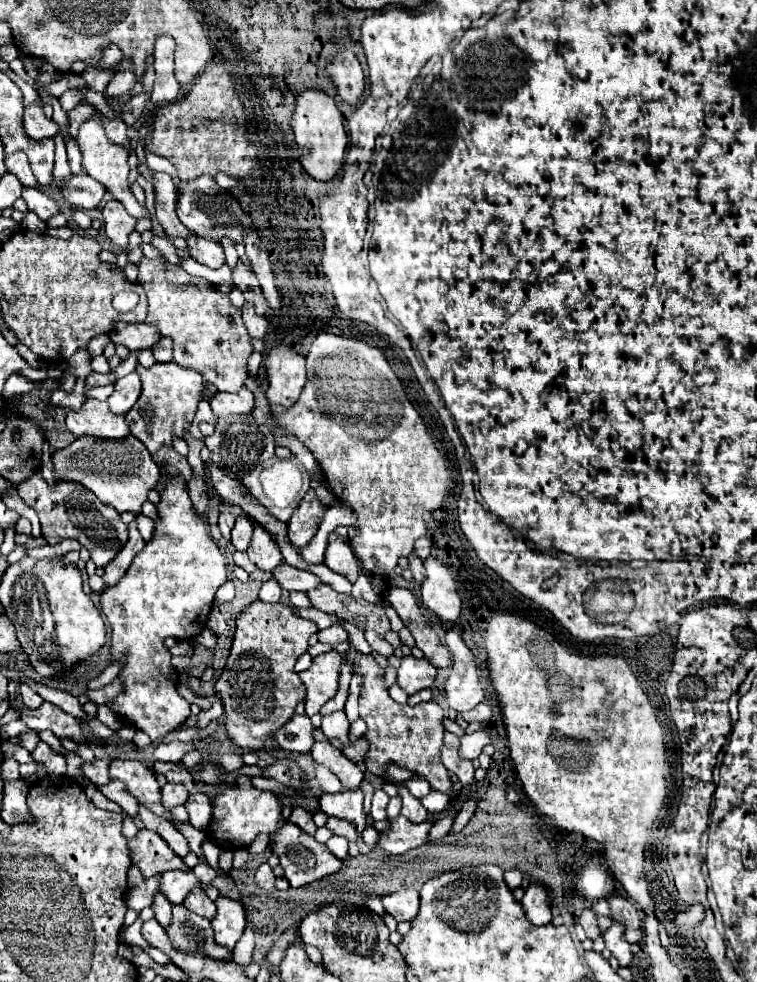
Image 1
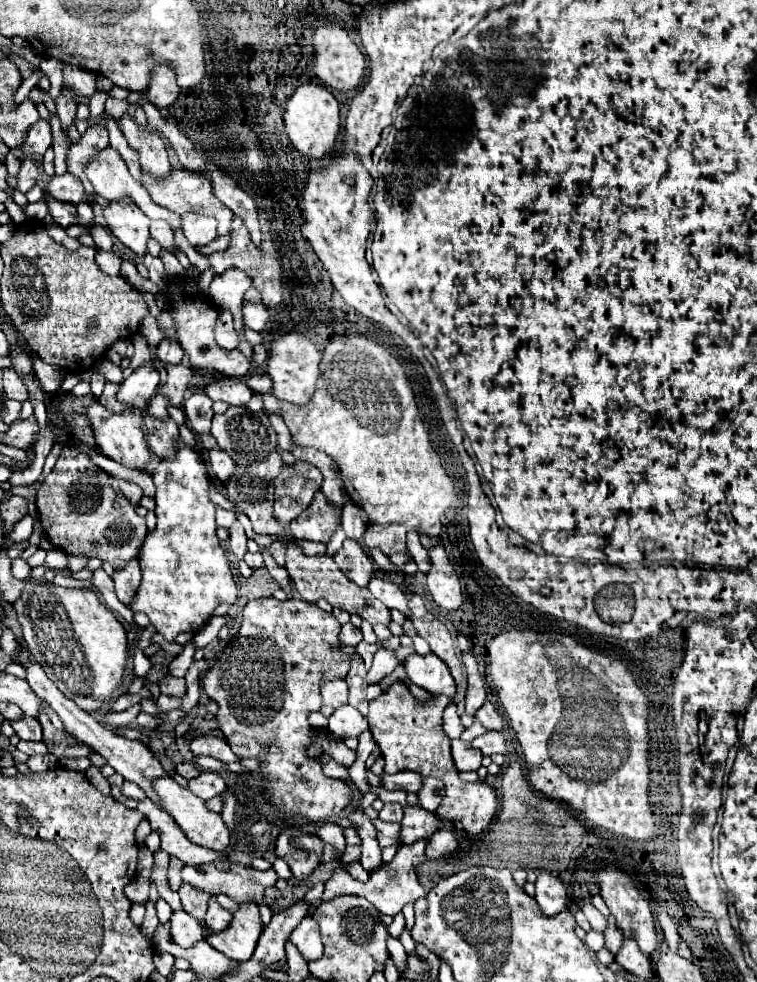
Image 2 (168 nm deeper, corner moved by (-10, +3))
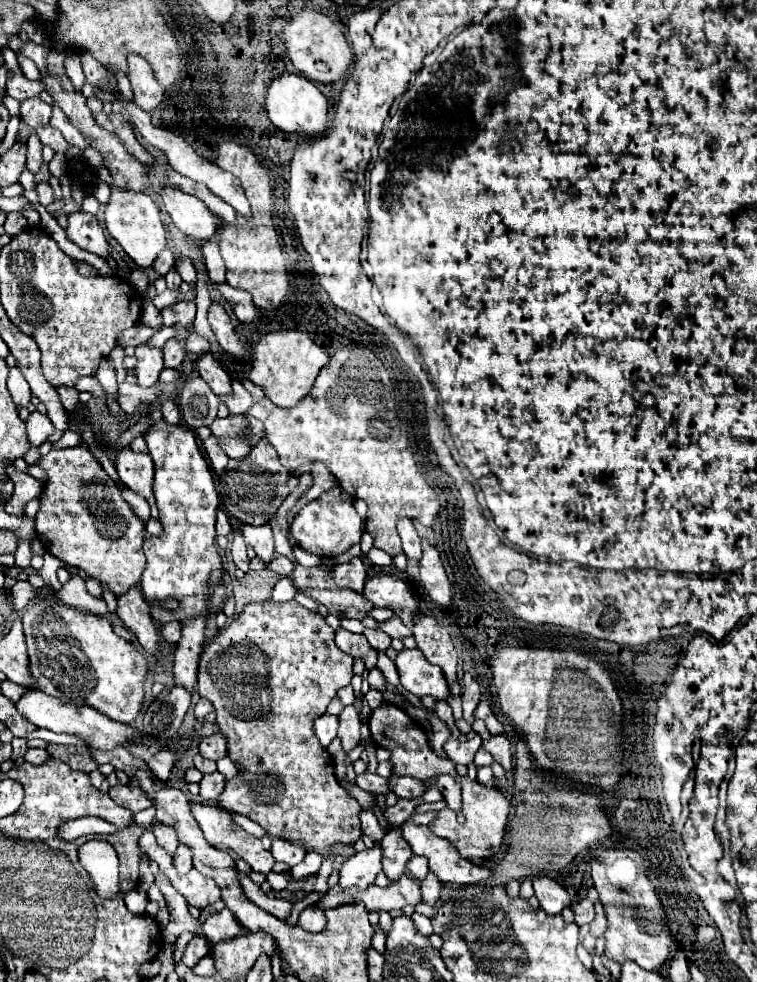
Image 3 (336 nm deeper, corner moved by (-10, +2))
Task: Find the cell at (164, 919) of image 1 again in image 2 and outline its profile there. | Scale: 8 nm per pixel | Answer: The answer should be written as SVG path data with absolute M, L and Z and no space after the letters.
M183 909L173 911L173 915L169 919L169 925L171 925L171 935L173 935L175 943L181 945L181 947L191 947L199 939L203 939L199 921L195 917L187 915Z

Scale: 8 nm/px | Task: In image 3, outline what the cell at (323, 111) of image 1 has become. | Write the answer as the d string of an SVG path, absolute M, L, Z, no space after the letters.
M279 74L271 80L265 96L265 112L273 126L287 134L297 134L301 138L311 138L317 132L325 130L327 122L327 98L319 92L319 88L299 74Z

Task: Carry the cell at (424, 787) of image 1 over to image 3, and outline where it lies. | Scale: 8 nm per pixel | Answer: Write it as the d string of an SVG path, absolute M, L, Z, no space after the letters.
M363 772L363 774L357 774L355 778L355 784L365 790L365 792L373 792L373 794L387 794L389 788L387 788L387 780L377 776L377 774L369 774L369 772Z

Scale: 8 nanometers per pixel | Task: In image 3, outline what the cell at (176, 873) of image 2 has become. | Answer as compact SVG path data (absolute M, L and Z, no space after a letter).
M181 844L181 846L177 848L177 852L175 852L175 868L177 868L179 874L187 874L187 872L193 868L191 858L193 858L191 850L189 850L185 844Z

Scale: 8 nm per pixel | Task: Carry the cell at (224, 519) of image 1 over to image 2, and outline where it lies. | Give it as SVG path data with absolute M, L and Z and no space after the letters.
M235 521L233 527L229 529L229 547L231 547L231 551L233 551L239 559L243 559L243 555L245 555L245 551L247 551L245 545L247 545L245 529L243 529L243 525L241 525L239 521Z

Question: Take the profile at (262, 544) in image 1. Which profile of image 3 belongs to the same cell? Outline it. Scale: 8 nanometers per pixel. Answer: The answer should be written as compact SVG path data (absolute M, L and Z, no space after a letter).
M273 554L267 568L277 576L291 576L291 572L293 572L293 564L285 556L279 556L279 554Z

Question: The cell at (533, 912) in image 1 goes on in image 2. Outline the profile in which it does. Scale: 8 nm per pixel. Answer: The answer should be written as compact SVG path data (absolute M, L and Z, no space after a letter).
M541 873L535 881L535 889L537 889L535 899L537 899L543 915L553 917L567 907L567 893L565 893L563 883L557 877L553 877L549 873Z

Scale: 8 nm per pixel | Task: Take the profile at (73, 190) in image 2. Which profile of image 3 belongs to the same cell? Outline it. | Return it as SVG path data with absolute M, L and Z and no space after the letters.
M39 182L37 184L37 196L39 196L39 202L43 206L49 206L53 202L53 190L51 190L49 182Z

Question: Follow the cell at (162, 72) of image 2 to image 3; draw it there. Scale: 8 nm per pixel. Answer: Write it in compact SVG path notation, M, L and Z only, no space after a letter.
M137 54L127 56L127 76L133 88L133 100L139 108L151 112L161 104L163 86L155 80L149 64L141 56Z

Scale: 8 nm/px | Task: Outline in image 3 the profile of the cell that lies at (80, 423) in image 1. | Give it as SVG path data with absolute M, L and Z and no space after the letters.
M131 448L117 454L119 480L141 498L153 496L153 460L149 454L135 454Z

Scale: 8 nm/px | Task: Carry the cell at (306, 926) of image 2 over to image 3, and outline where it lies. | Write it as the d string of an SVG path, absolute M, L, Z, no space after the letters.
M307 906L301 916L299 916L299 926L307 932L321 932L327 924L327 918L325 918L325 912L317 906Z

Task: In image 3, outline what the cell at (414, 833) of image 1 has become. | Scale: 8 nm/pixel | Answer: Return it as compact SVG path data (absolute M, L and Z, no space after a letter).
M359 812L359 824L361 824L361 832L371 840L379 842L383 838L383 828L373 812Z

